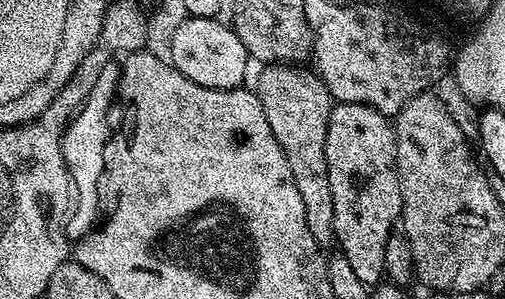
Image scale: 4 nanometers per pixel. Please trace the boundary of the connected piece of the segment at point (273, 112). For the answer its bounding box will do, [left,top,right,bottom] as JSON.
[255,64,337,249]

